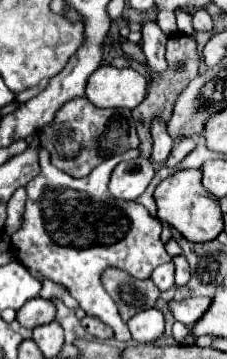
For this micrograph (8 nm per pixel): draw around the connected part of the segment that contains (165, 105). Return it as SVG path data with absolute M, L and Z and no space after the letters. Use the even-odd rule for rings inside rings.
M175 33L169 37L167 41L167 63L169 63L169 69L165 73L161 73L161 77L153 75L151 73L151 87L149 87L149 93L145 97L145 101L133 109L133 119L135 119L135 125L137 125L137 133L139 133L139 139L141 139L141 157L149 157L151 155L151 137L149 137L149 121L153 117L161 117L163 121L169 121L171 113L173 113L173 105L177 101L177 97L181 95L181 91L197 77L197 71L199 71L199 57L197 57L197 43L183 35L183 33Z

